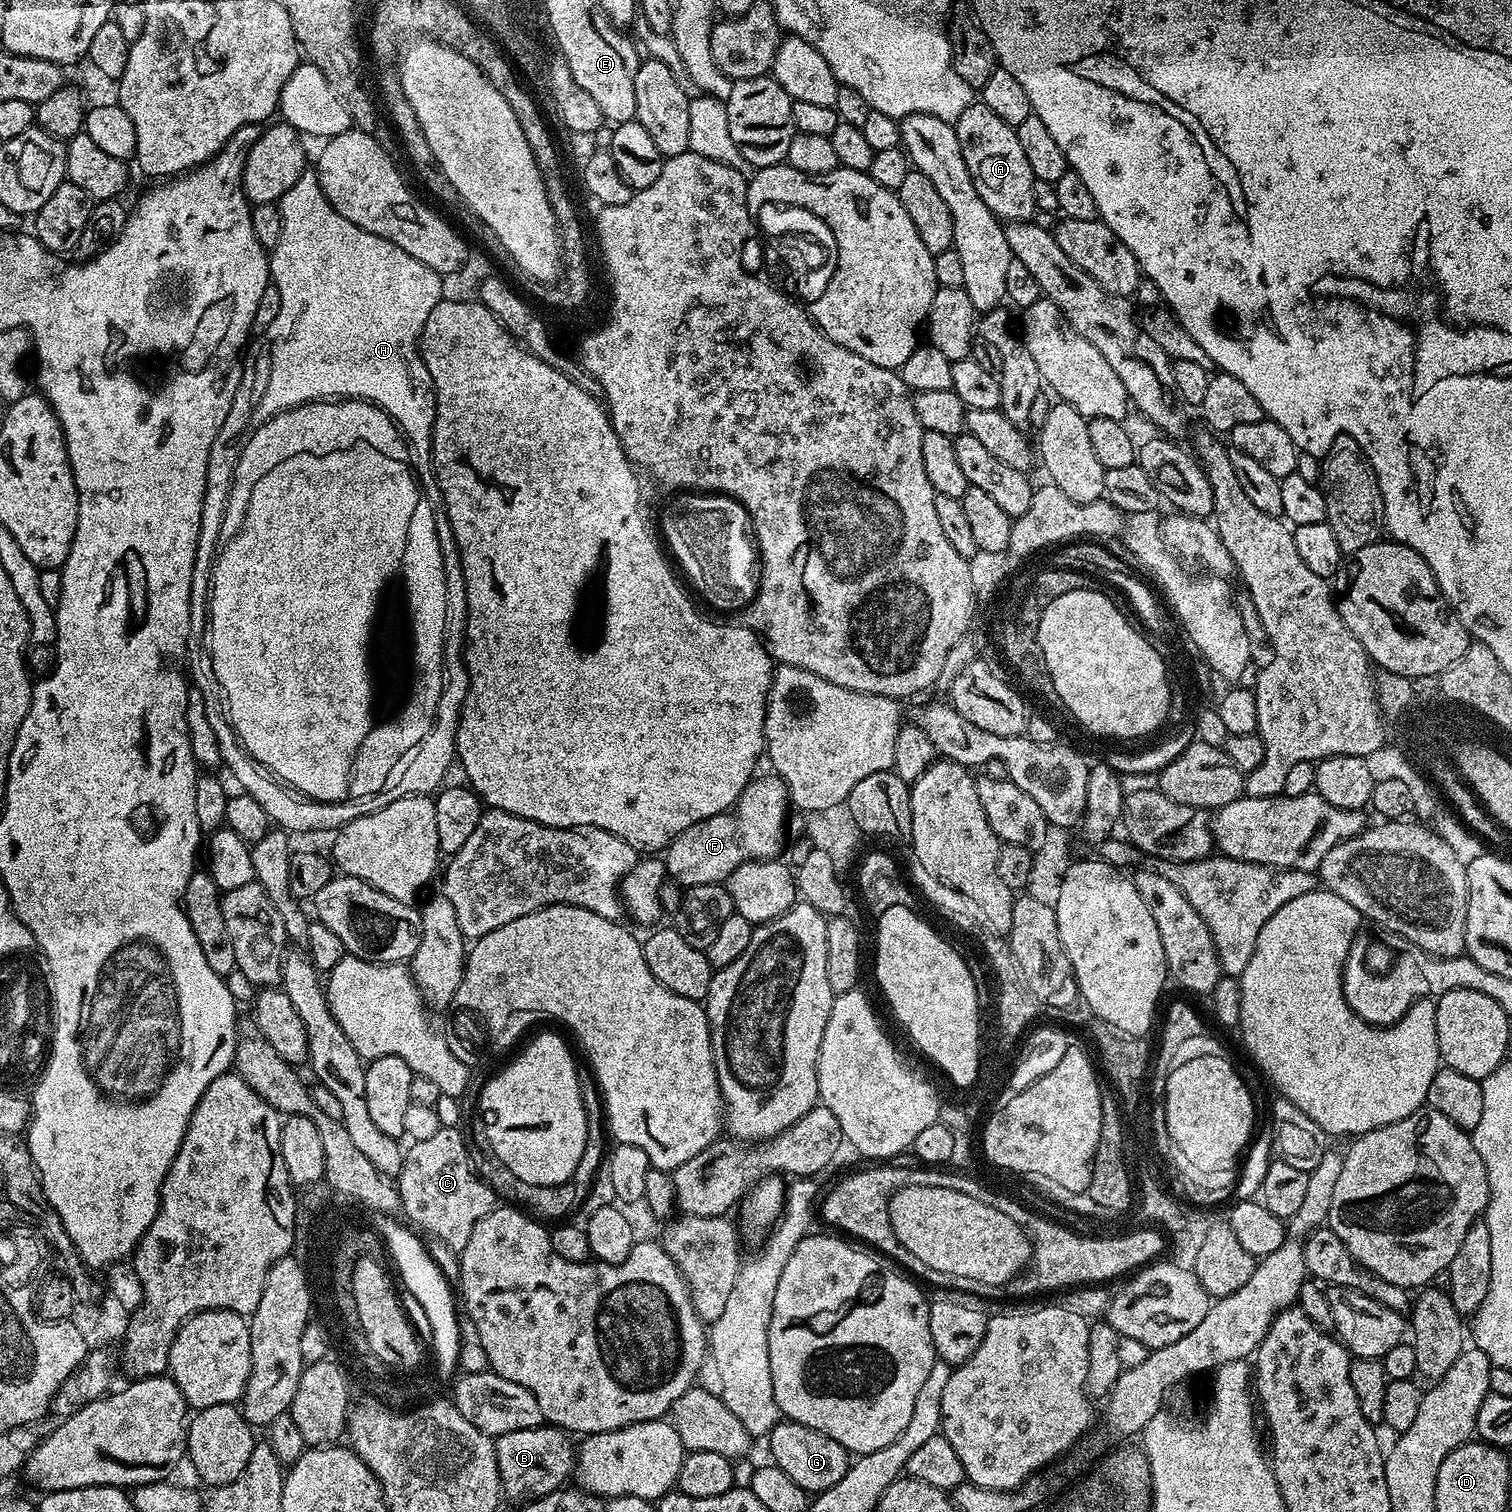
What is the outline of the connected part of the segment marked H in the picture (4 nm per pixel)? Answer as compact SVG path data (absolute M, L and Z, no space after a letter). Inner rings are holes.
M315 174L300 176L298 182L286 190L278 207L284 229L282 238L278 238L278 246L270 249L268 271L271 283L276 284L281 295L281 306L278 318L262 336L264 345L243 357L240 385L236 387L230 414L226 414L222 430L218 430L218 438L214 438L214 446L210 446L200 537L196 542L196 565L192 571L192 589L196 596L200 596L200 592L209 595L210 573L220 530L236 530L248 523L256 484L264 477L264 472L256 472L256 480L252 480L252 474L235 474L240 472L235 467L243 452L244 439L249 434L247 441L266 446L264 450L272 448L278 452L290 452L292 458L296 454L293 441L308 435L308 424L304 424L304 420L296 420L296 416L304 412L302 404L337 398L366 400L369 404L376 404L396 423L415 453L428 454L432 450L436 391L418 345L426 318L430 318L430 310L434 310L445 295L441 273L418 262L418 258L410 258L410 254L394 246L394 242L386 242L386 238L378 238L378 234L370 234L362 230L362 226L354 226L354 222L342 218L342 214L330 206Z

